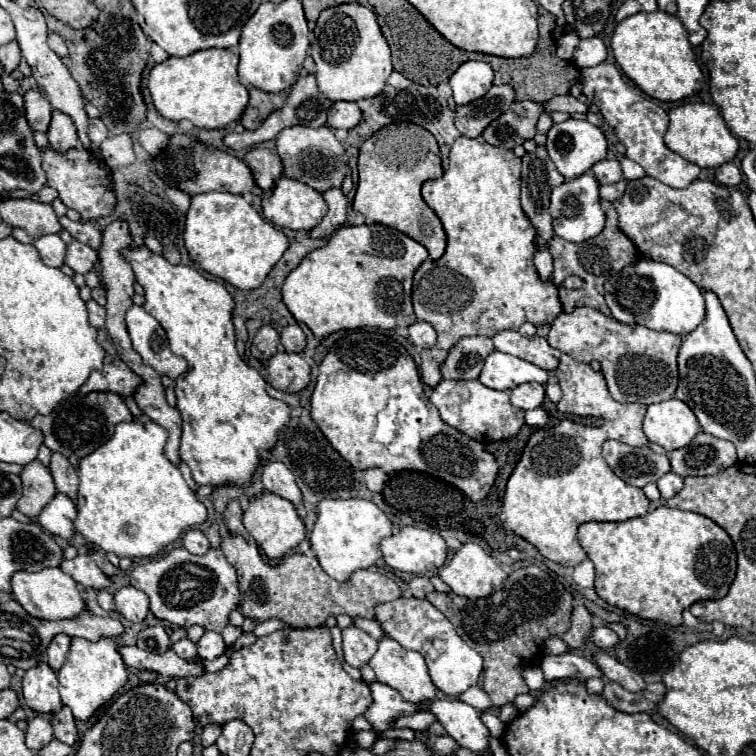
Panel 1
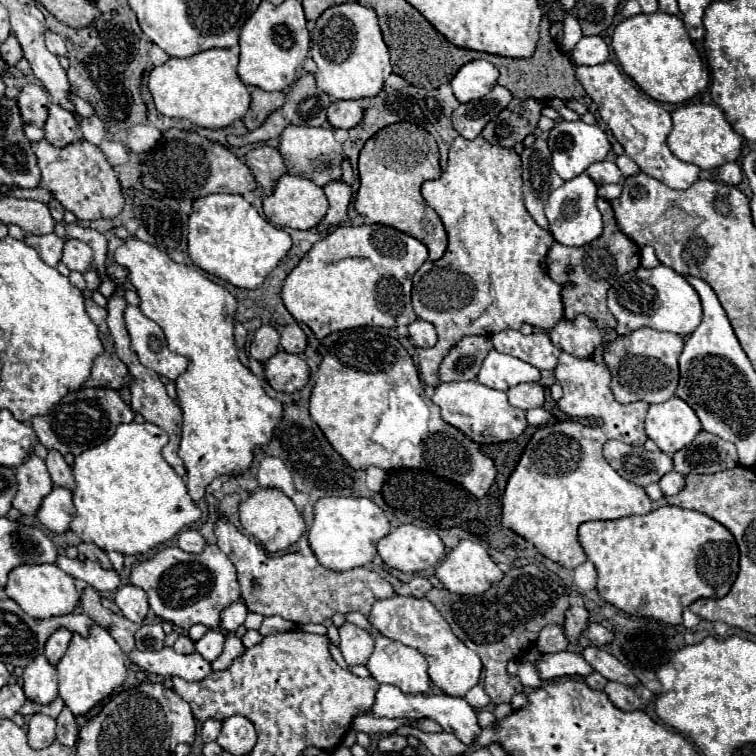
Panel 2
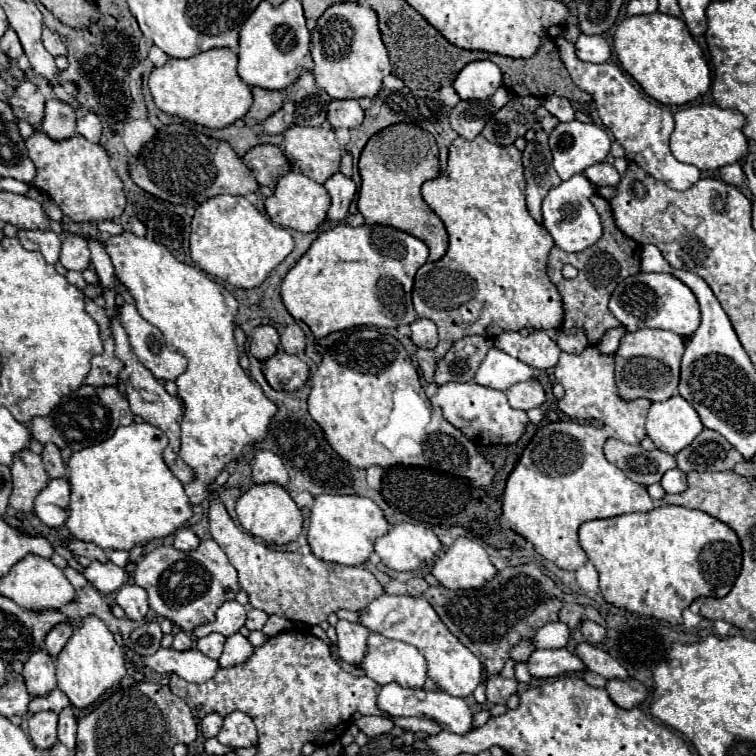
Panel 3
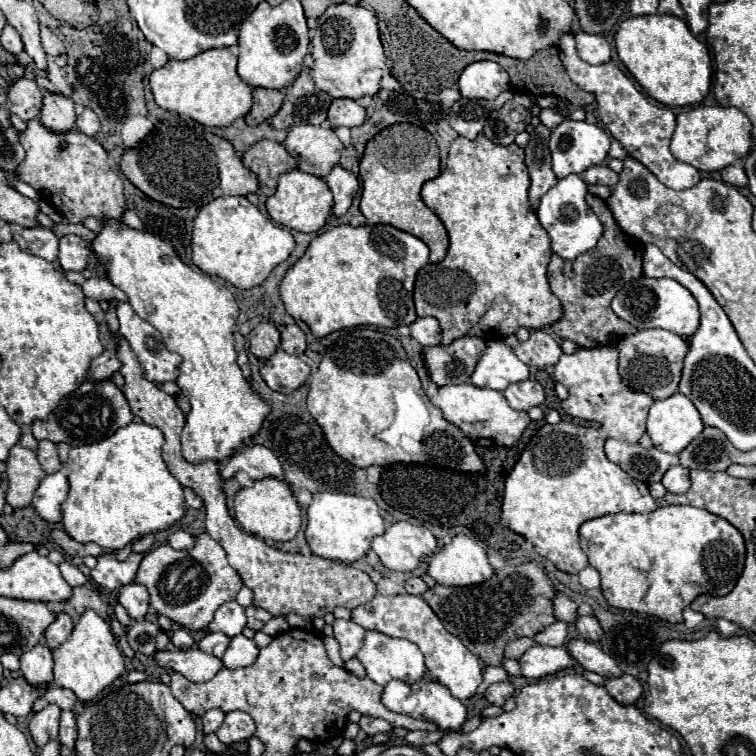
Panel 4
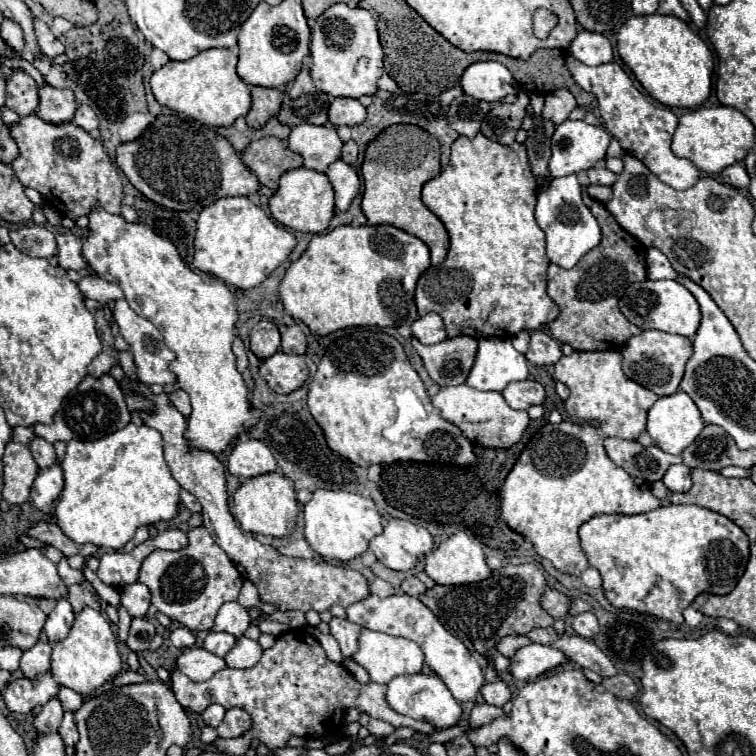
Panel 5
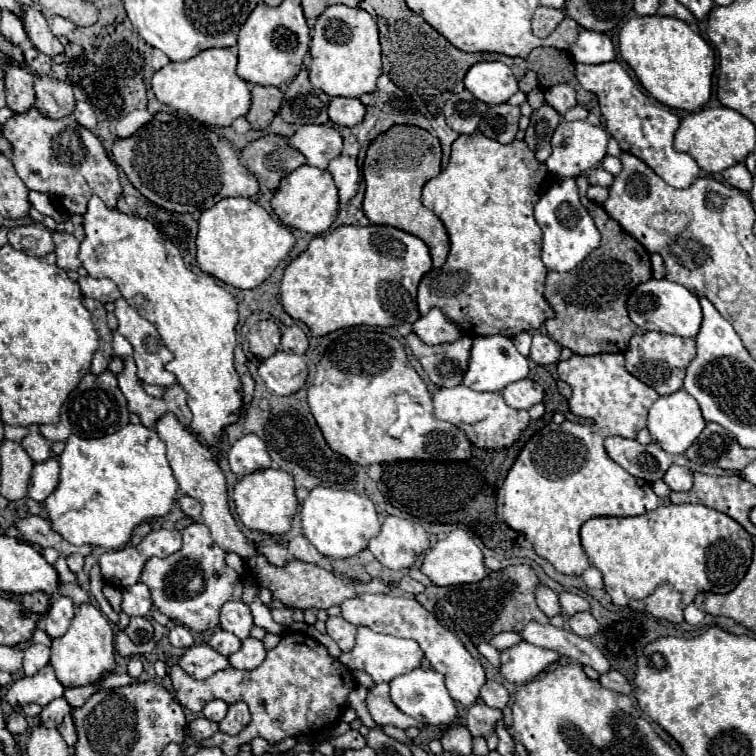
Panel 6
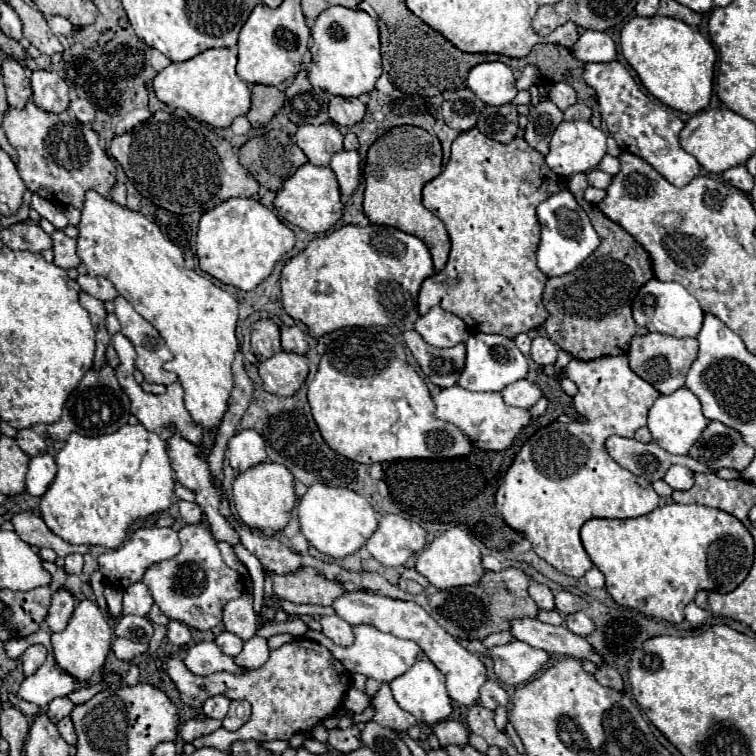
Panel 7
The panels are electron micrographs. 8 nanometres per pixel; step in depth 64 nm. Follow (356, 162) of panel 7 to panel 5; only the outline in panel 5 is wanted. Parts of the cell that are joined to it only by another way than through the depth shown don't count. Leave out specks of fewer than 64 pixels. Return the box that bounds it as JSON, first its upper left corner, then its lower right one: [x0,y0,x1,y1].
[326,160,360,210]

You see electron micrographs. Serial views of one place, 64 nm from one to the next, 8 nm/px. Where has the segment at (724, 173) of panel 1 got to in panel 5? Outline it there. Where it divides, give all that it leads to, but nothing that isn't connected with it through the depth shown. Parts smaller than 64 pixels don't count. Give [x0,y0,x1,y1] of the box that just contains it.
[720,162,750,188]

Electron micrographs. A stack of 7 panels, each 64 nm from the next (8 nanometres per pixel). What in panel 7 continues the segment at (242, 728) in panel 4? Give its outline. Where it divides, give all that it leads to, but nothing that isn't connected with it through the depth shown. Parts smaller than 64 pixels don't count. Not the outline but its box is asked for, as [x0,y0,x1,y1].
[222,700,250,730]

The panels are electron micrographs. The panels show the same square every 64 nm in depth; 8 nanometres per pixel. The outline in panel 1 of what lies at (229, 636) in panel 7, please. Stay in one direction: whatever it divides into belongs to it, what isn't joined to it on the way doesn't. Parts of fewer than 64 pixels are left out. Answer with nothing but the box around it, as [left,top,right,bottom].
[196,632,226,660]

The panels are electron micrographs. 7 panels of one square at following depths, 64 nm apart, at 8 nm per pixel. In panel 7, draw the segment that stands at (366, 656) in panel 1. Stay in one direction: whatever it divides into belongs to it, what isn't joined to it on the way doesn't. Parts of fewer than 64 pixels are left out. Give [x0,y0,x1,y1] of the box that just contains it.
[320,616,352,646]

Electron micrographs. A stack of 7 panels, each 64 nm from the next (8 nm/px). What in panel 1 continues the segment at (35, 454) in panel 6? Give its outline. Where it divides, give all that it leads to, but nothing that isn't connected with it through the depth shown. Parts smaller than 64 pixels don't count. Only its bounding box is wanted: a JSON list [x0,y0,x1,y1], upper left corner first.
[50,452,78,500]

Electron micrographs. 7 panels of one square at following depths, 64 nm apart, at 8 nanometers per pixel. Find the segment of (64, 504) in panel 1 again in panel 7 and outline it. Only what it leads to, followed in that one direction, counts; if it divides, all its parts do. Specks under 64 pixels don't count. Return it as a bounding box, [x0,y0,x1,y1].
[26,452,56,496]

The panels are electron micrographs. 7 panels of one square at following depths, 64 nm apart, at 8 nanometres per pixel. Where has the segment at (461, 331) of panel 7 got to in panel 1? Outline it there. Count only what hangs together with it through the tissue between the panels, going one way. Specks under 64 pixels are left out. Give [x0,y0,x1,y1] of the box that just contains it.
[408,322,436,348]

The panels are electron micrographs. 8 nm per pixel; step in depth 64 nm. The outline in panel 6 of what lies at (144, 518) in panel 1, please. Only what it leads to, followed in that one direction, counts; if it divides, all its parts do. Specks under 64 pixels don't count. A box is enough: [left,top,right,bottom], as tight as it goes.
[44,424,178,550]

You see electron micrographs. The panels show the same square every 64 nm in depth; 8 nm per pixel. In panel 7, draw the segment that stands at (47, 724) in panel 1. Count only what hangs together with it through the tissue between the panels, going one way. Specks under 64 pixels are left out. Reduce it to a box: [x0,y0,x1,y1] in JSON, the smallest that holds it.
[48,698,74,722]

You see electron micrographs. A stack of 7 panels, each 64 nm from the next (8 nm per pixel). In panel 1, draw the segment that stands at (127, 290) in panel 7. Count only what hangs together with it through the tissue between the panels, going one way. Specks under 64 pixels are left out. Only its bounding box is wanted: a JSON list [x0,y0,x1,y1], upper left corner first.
[120,246,288,486]

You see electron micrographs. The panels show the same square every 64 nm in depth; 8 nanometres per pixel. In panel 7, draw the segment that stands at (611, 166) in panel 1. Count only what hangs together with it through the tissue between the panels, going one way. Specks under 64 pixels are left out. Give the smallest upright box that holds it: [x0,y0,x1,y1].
[588,168,612,188]

